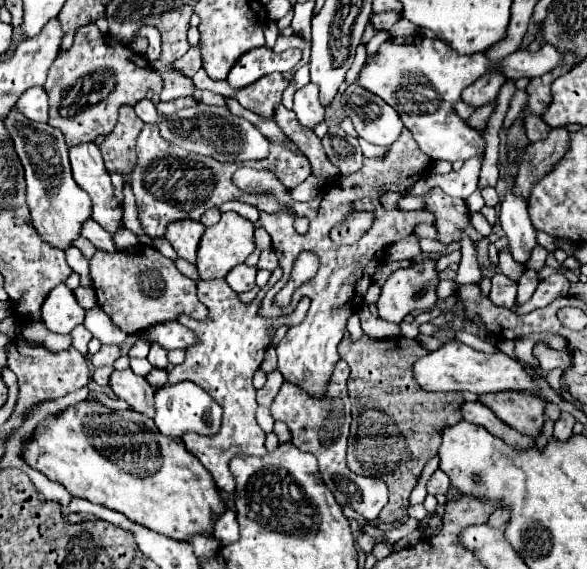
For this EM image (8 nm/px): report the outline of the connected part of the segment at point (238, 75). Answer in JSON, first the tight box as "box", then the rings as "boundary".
{"box":[227,47,301,89],"boundary":[[[261,47],[243,55],[243,59],[239,59],[239,63],[235,63],[235,67],[231,69],[231,75],[227,77],[227,81],[233,89],[243,89],[255,83],[257,79],[261,79],[263,75],[269,75],[275,71],[291,71],[299,61],[301,61],[299,49],[295,49],[295,53],[277,55],[271,49]]]}

